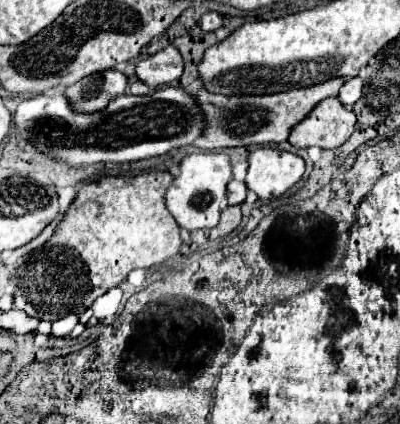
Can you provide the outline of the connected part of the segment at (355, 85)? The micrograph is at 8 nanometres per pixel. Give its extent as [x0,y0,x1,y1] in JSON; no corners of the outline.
[339,78,363,108]

